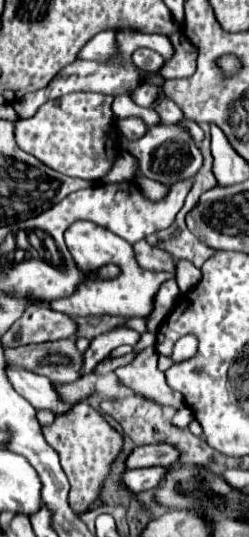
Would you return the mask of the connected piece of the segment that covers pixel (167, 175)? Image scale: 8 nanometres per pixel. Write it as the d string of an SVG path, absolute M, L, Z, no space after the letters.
M168 97L162 99L162 103L156 107L156 111L162 119L160 127L150 127L144 137L128 143L128 147L126 147L140 163L138 173L148 177L148 179L160 181L164 185L174 185L182 179L192 179L196 175L196 171L202 167L202 153L184 129L174 127L174 125L178 125L178 121L184 119L182 111Z

